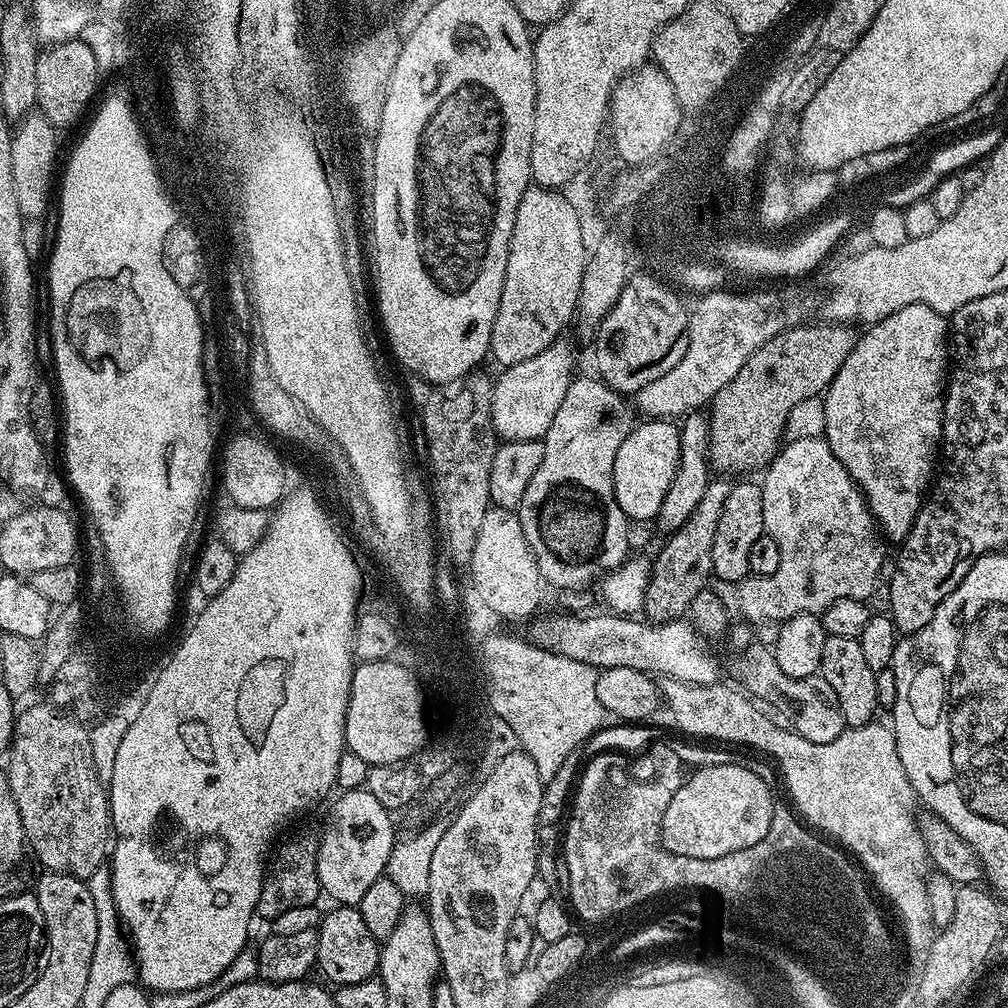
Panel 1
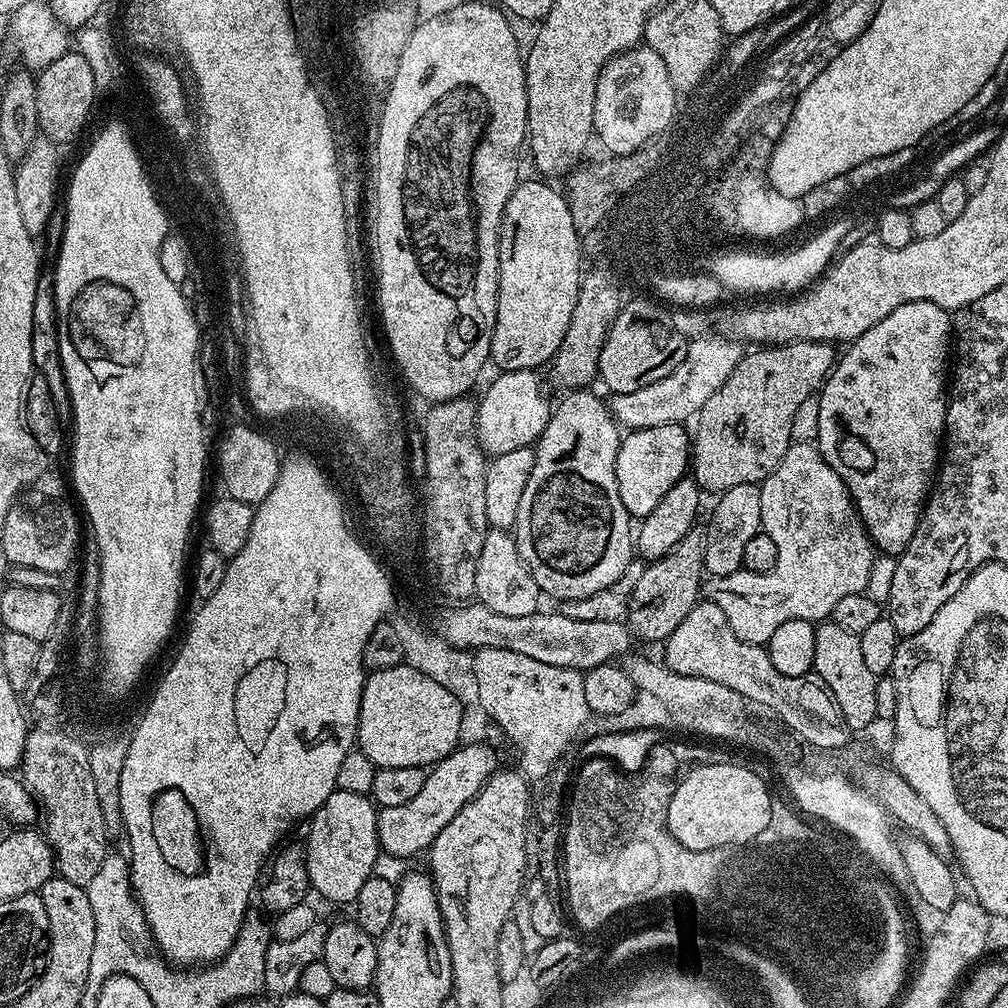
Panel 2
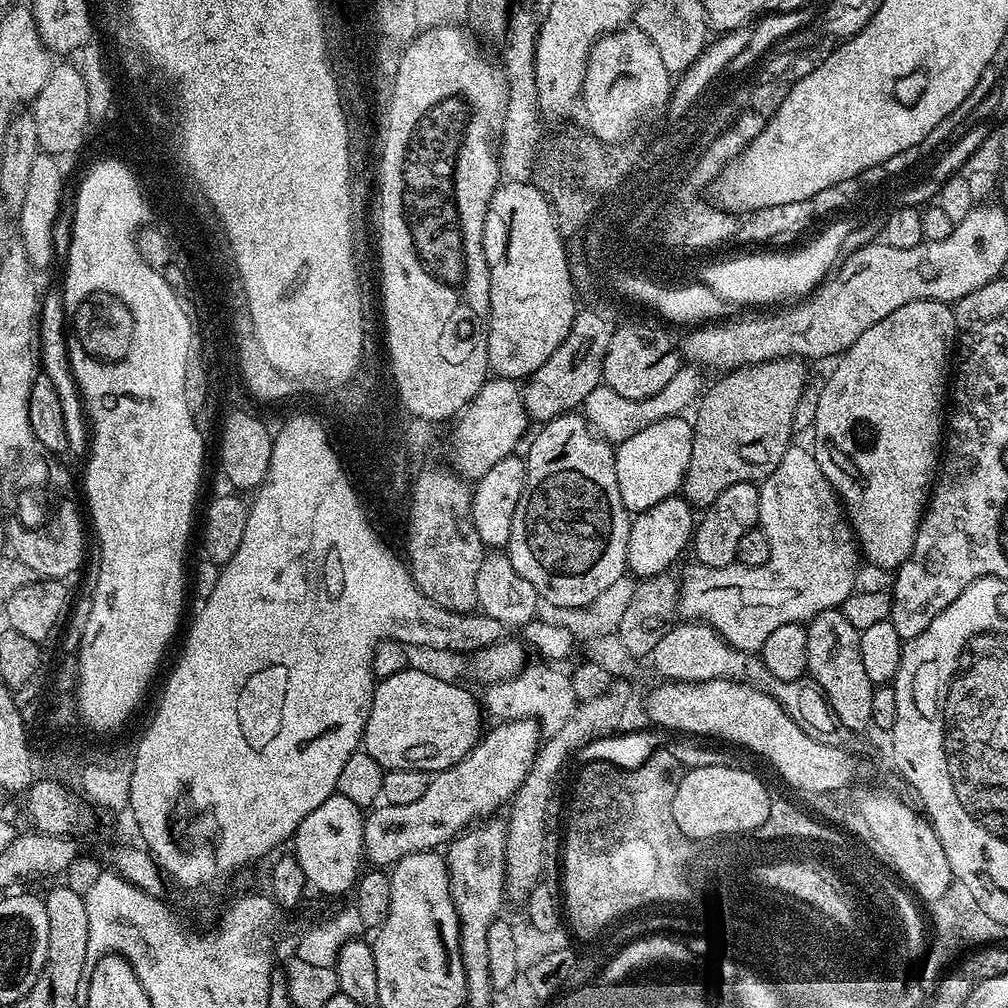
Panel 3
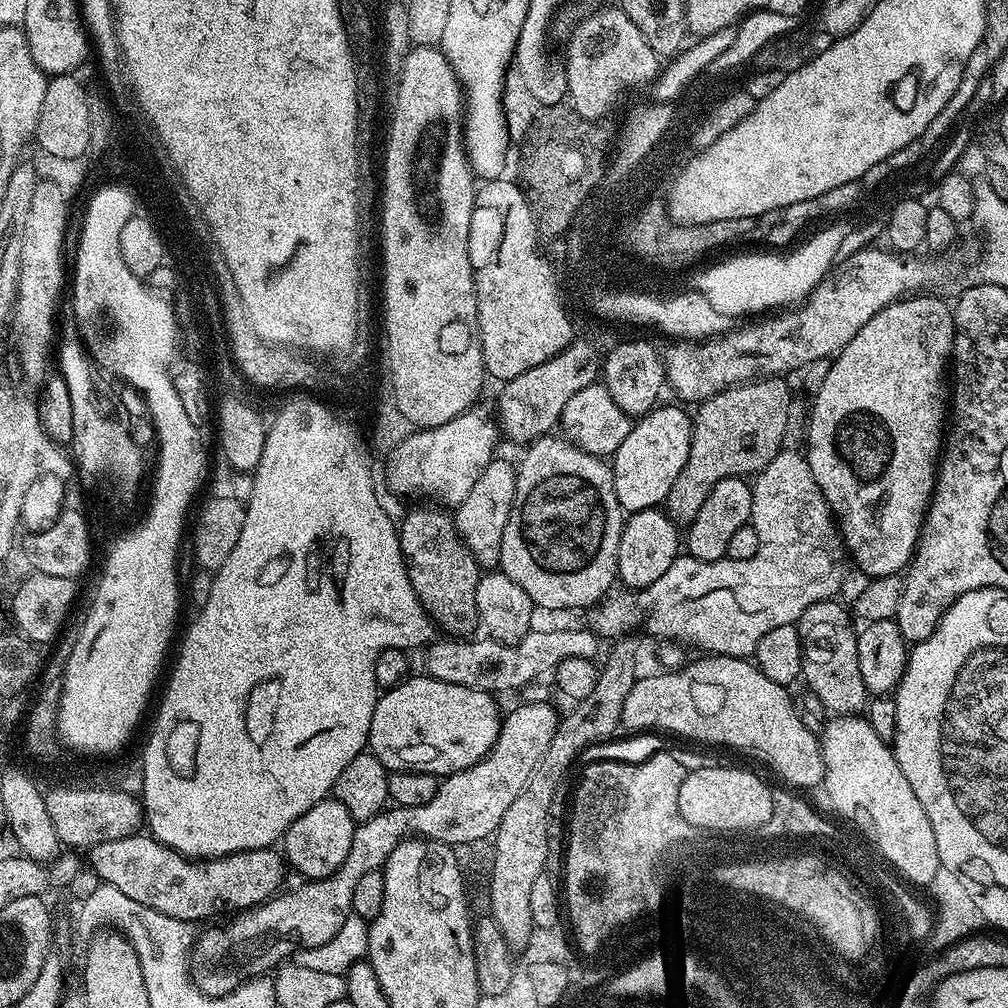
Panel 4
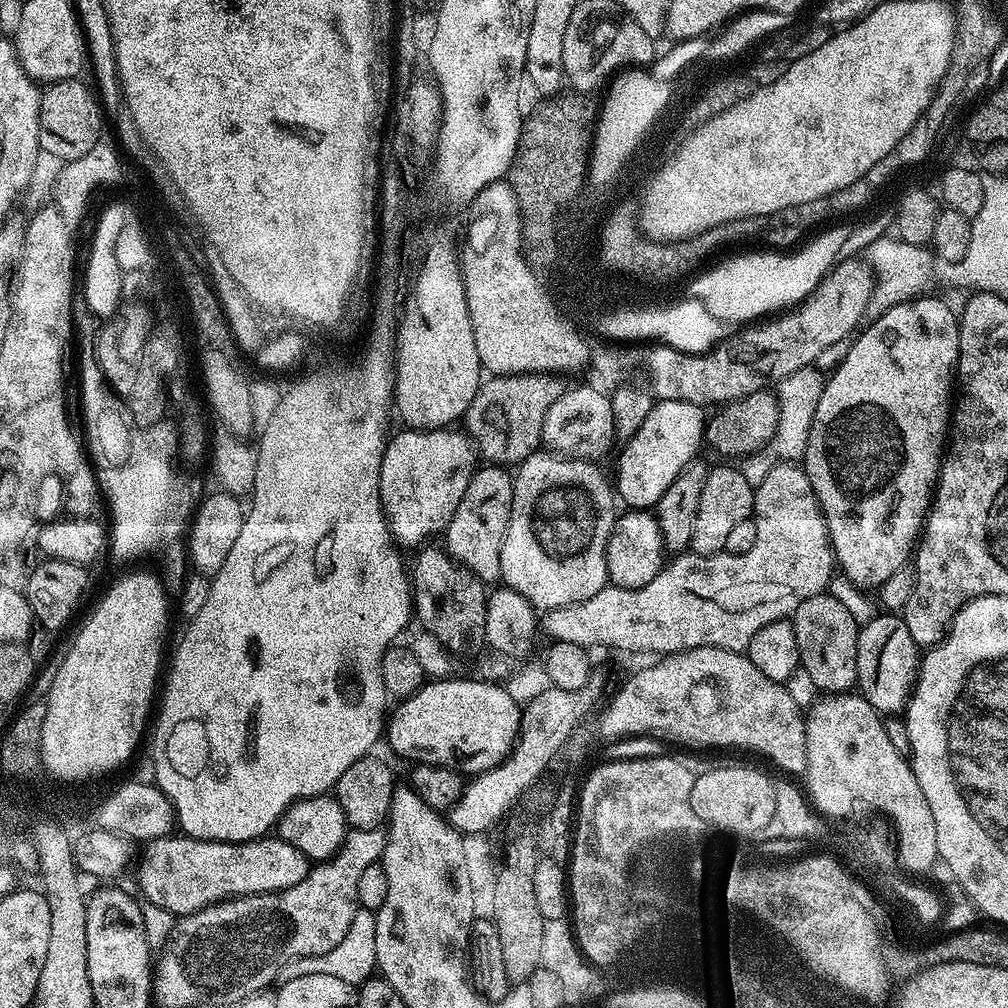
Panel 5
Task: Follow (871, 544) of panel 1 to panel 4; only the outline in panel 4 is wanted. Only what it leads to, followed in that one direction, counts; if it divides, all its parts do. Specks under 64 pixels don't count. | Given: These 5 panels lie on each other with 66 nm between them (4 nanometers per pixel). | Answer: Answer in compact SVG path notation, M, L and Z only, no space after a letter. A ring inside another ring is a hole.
M781 450L779 454L767 464L760 473L755 477L752 484L753 497L759 498L752 505L752 518L750 523L758 530L758 554L754 554L754 558L746 558L745 560L722 559L714 562L702 562L698 558L681 554L677 556L675 562L670 566L670 570L666 570L666 574L662 574L662 578L658 578L658 582L650 582L650 586L633 591L628 596L616 596L605 599L603 602L595 605L591 609L592 621L590 627L597 636L601 638L617 638L627 637L629 634L635 633L635 628L644 620L644 628L652 636L657 636L657 641L675 641L697 644L698 647L704 648L705 653L715 654L718 656L738 656L741 658L755 657L758 642L762 642L765 634L770 634L770 630L775 630L778 626L786 626L787 624L796 624L810 606L814 606L814 602L822 602L823 600L833 599L837 595L836 591L844 584L844 556L846 560L846 549L844 546L844 538L840 534L837 521L834 519L834 513L828 507L828 503L824 500L822 490L818 486L818 482L814 482L814 474L810 470L807 459L803 455L800 456L796 452L788 452L789 450Z

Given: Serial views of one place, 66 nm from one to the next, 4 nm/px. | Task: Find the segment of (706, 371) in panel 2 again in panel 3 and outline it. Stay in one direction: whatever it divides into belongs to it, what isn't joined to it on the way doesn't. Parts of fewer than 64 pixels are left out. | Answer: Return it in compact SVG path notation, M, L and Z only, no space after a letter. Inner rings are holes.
M682 366L674 374L674 378L670 382L666 382L666 386L662 390L658 390L658 394L645 400L622 398L622 394L618 394L602 382L597 388L590 390L590 394L586 394L582 405L582 415L587 420L589 428L601 440L607 440L609 444L618 446L622 442L626 442L626 438L634 438L634 434L638 434L638 430L646 430L646 426L650 426L662 418L687 413L687 408L689 407L689 411L701 395L700 375L702 372L699 367Z

